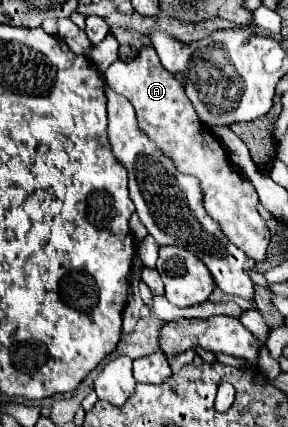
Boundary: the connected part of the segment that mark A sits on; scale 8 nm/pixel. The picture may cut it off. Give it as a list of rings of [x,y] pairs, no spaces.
[[[145,47],[139,57],[129,63],[111,63],[105,71],[105,79],[115,93],[121,93],[131,101],[137,113],[139,129],[145,131],[157,147],[167,151],[171,159],[175,159],[179,171],[201,181],[205,209],[211,217],[215,217],[215,221],[221,223],[231,243],[245,251],[251,261],[263,261],[269,245],[269,229],[257,213],[259,197],[255,187],[239,175],[237,167],[227,159],[221,143],[209,133],[207,127],[203,127],[183,87],[167,69],[163,69],[157,53],[151,47]]]

